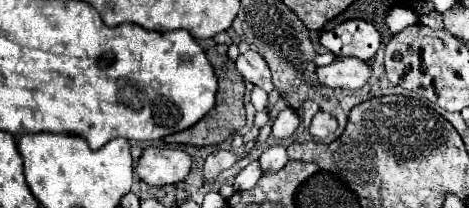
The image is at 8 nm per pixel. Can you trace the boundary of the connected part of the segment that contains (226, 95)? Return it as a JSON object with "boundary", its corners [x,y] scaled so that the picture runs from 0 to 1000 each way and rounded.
{"boundary":[[[461,216],[452,236],[439,245],[443,293],[452,303],[461,370],[465,370],[465,447],[461,447],[461,514],[418,601],[409,601],[397,630],[371,639],[362,659],[354,659],[354,688],[392,688],[392,697],[461,697],[482,678],[486,659],[499,649],[499,630],[507,630],[507,601],[525,601],[525,543],[520,543],[520,505],[516,505],[516,466],[520,466],[520,380],[512,370],[499,293],[486,284],[482,264],[482,216]]]}

